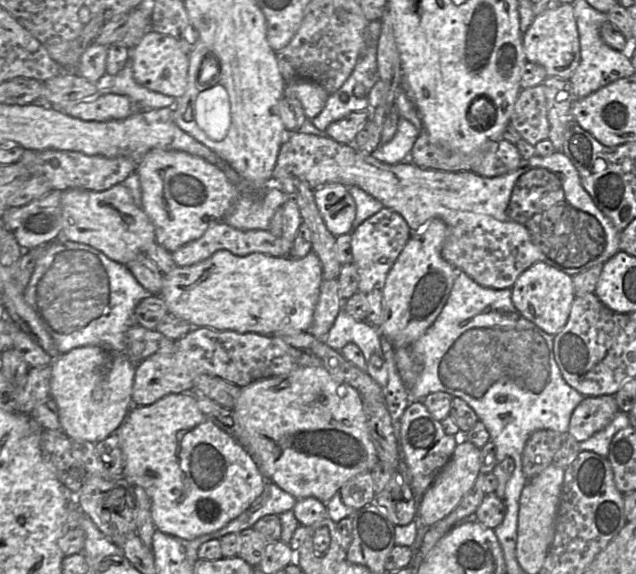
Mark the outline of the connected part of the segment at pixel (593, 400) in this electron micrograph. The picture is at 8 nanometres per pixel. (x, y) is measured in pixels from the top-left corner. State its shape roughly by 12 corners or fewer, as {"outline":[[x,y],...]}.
{"outline":[[613,395],[587,396],[573,410],[569,434],[583,442],[619,408]]}

